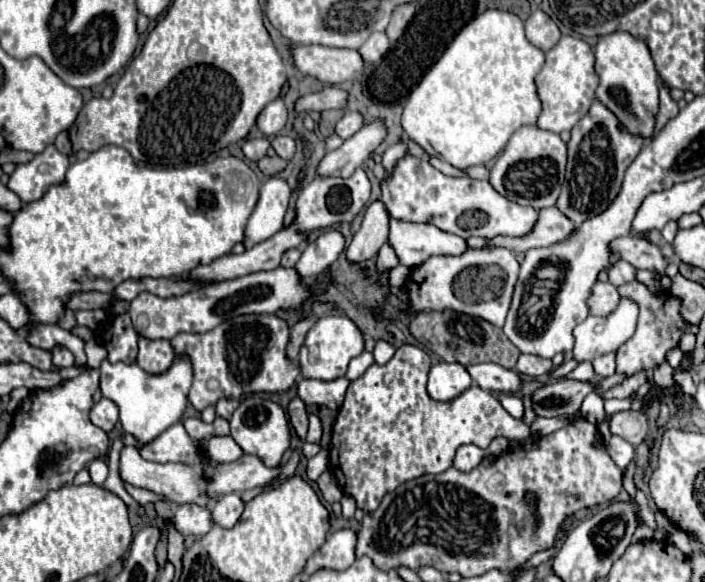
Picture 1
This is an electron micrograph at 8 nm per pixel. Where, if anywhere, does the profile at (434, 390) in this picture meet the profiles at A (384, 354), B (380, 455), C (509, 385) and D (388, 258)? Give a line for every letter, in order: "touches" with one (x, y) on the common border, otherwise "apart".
A: apart
B: touches (436, 398)
C: touches (469, 374)
D: apart

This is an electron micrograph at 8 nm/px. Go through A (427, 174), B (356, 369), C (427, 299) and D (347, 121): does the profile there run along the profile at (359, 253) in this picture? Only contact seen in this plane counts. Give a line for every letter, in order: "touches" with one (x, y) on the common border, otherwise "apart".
A: touches (385, 207)
B: apart
C: apart
D: apart

